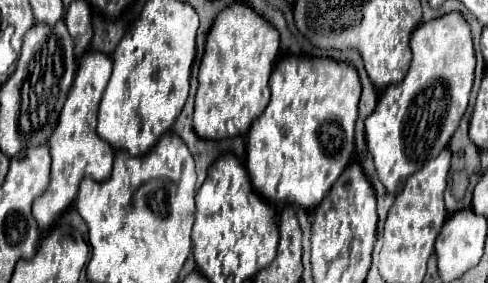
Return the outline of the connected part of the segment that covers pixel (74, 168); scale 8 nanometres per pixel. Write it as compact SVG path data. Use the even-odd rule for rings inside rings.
M88 51L80 59L72 89L68 91L64 109L58 117L58 125L48 141L50 155L52 155L52 169L50 169L50 185L48 189L34 201L32 215L38 221L40 229L50 227L50 223L76 199L78 185L84 173L92 175L96 181L104 181L112 173L112 159L114 149L98 137L96 133L96 115L102 93L108 85L112 73L112 59L98 51Z

